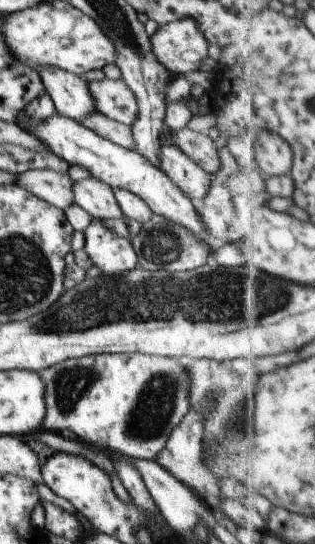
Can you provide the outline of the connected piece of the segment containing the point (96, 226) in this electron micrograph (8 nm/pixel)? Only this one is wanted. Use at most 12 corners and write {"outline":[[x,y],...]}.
{"outline":[[93,219],[83,249],[102,274],[139,265],[133,243]]}

